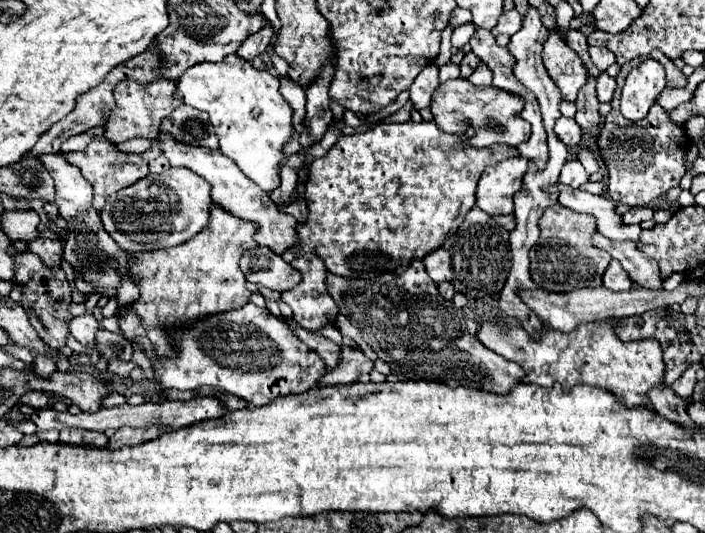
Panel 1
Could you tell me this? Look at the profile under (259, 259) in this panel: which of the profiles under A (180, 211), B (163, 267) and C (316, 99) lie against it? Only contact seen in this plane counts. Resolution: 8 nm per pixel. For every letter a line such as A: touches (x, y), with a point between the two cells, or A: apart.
A: apart
B: touches (239, 265)
C: apart

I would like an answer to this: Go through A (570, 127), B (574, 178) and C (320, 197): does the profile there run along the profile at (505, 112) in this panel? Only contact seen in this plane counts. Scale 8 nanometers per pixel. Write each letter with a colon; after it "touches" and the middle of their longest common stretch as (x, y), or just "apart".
A: apart
B: apart
C: touches (444, 130)

